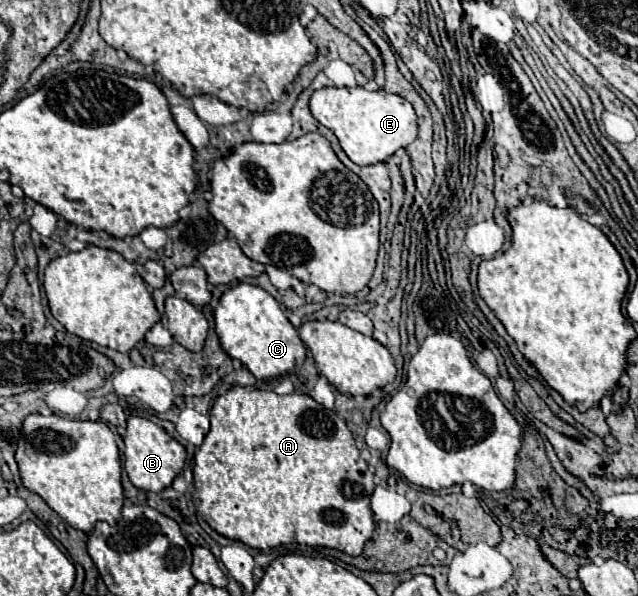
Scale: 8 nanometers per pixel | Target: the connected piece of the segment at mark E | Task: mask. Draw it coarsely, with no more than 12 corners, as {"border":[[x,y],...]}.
{"border":[[323,87],[313,117],[357,165],[417,137],[413,105],[363,87]]}

